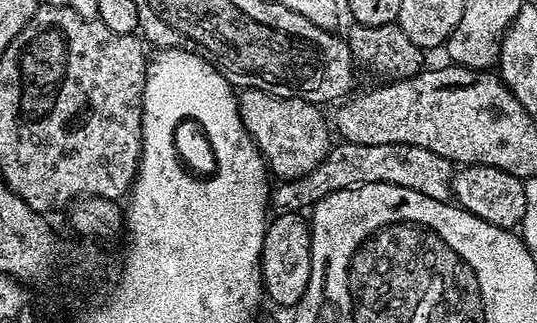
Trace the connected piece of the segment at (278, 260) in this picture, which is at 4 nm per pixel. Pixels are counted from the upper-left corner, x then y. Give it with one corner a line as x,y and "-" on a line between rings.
281,212
268,223
259,268
263,271
263,290
268,301
288,306
298,304
309,286
311,273
311,226
306,215

